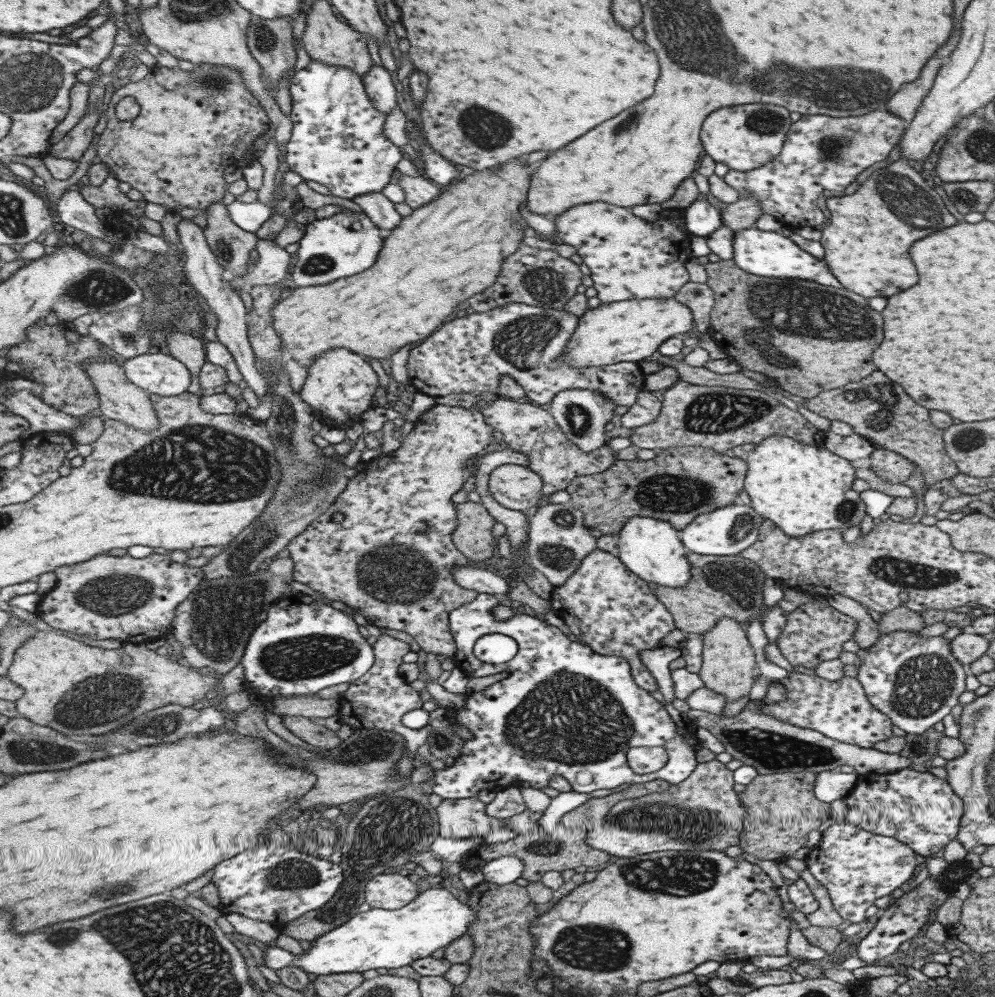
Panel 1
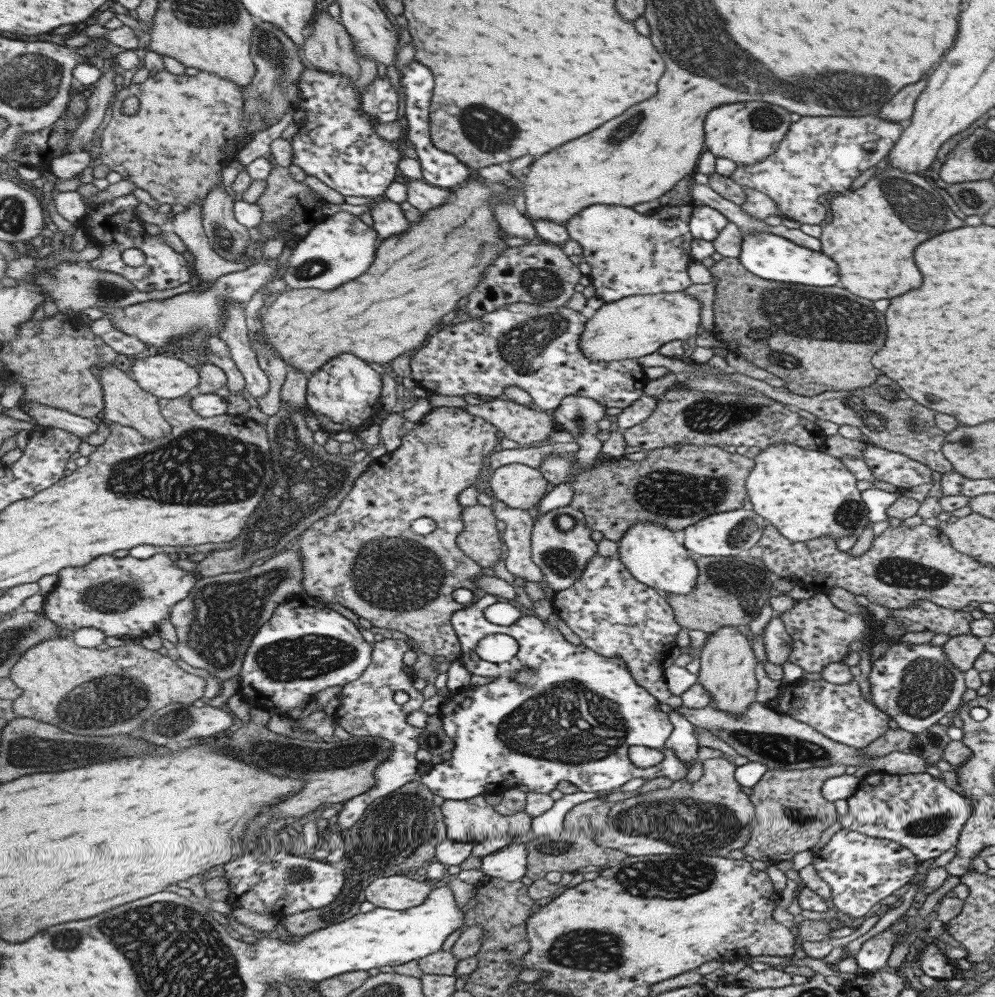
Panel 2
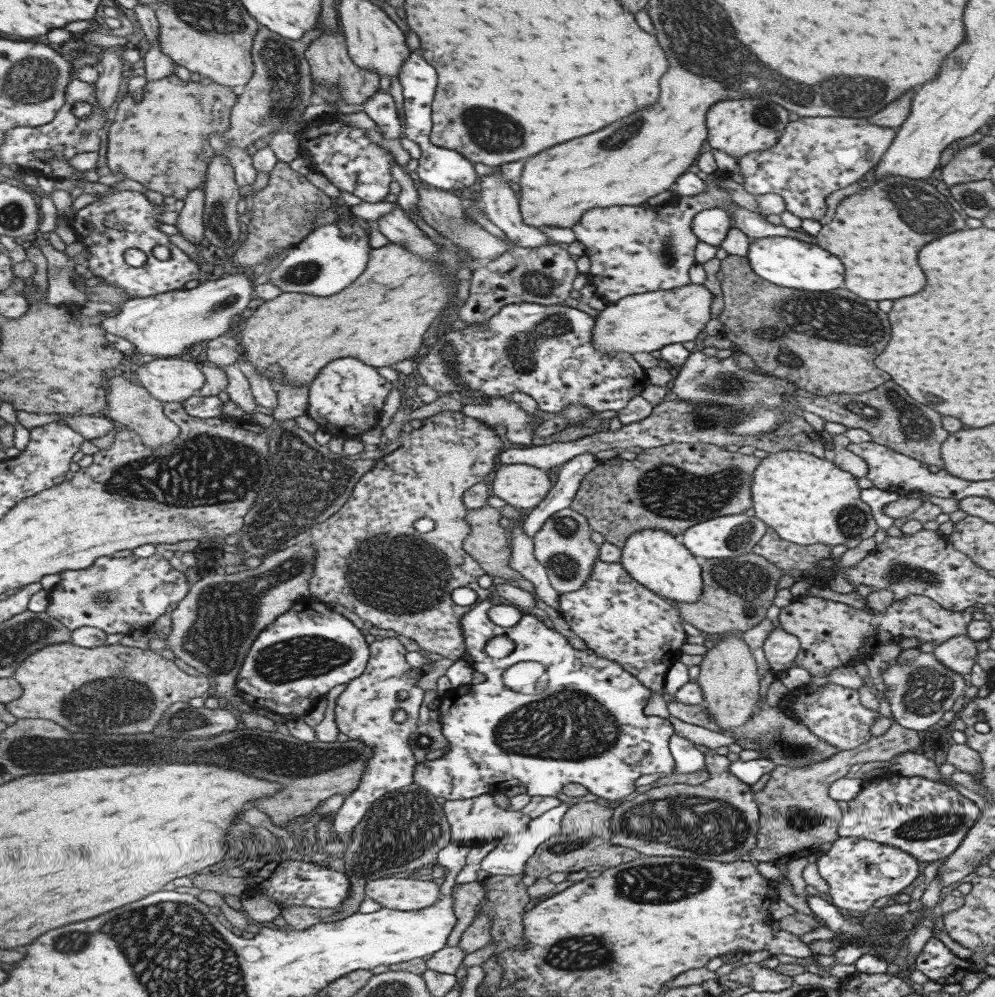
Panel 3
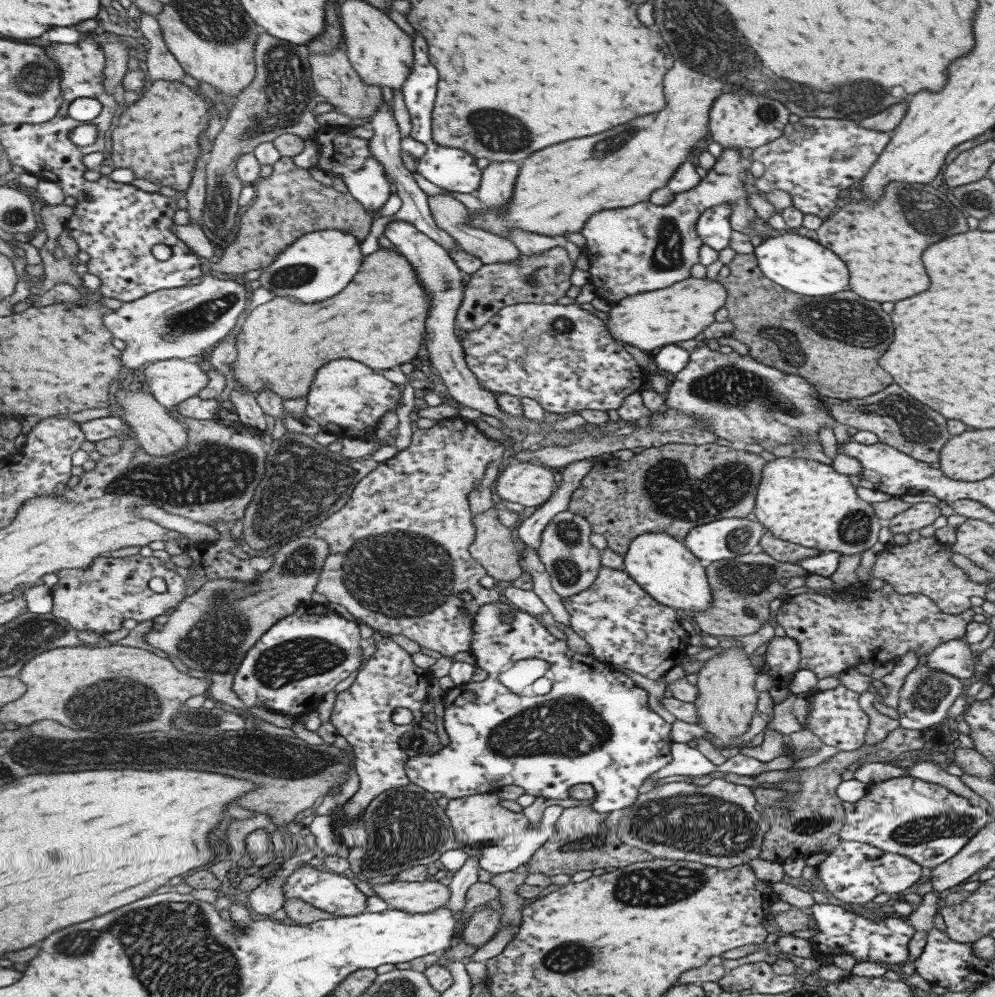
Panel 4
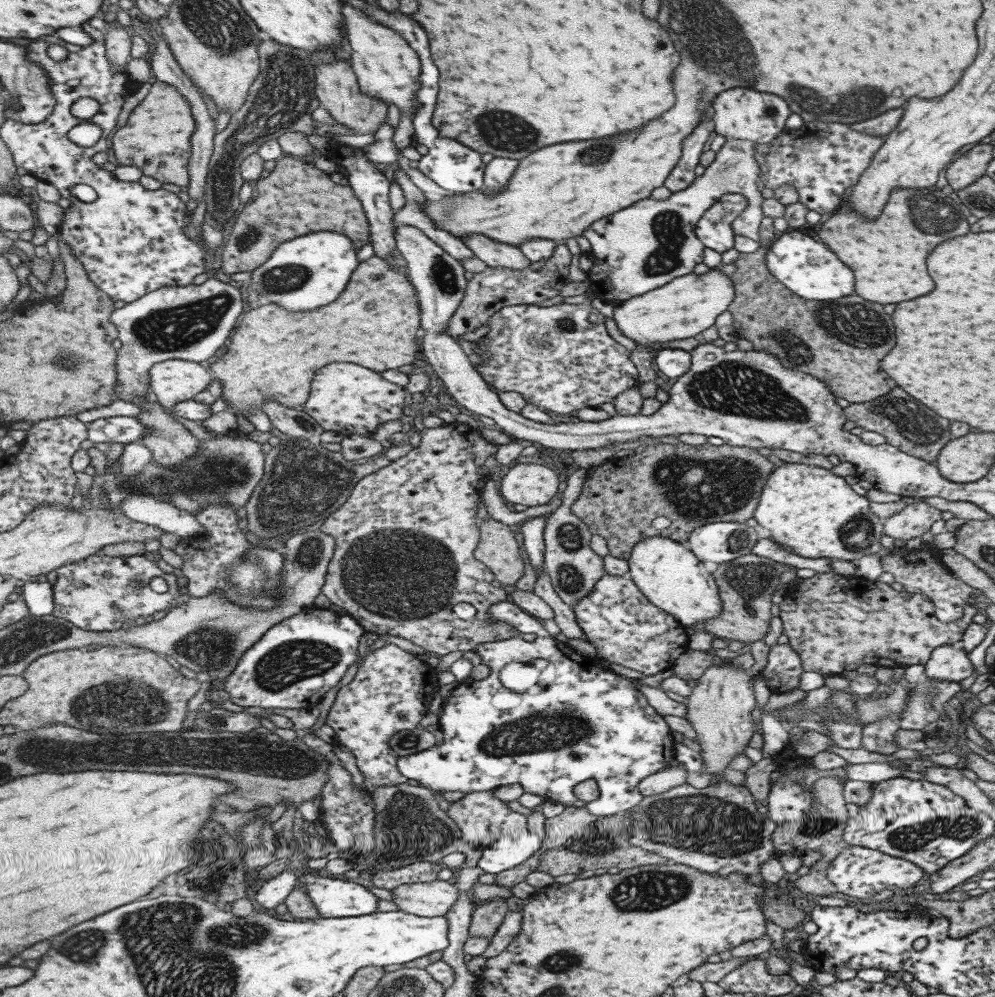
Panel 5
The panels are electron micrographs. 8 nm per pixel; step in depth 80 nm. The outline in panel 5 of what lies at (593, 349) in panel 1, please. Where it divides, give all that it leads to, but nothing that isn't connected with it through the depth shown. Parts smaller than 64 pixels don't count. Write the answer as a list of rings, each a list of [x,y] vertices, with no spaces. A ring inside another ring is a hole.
[[[709,270],[705,274],[687,274],[676,277],[674,280],[660,288],[655,288],[645,294],[624,300],[622,303],[614,304],[613,322],[619,329],[619,332],[633,340],[637,345],[647,346],[655,349],[655,346],[661,342],[669,342],[669,340],[683,340],[683,338],[691,338],[699,332],[703,332],[705,328],[715,323],[715,320],[721,312],[728,310],[731,300],[733,300],[735,289],[729,281],[729,277],[723,275],[720,271]]]

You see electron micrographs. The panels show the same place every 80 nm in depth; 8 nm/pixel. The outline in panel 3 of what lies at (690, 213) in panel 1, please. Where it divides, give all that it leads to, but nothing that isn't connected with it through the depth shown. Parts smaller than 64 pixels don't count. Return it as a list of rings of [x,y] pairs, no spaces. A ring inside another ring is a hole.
[[[708,208],[697,212],[690,222],[690,229],[697,241],[718,249],[726,232],[733,226],[728,213],[720,208]]]

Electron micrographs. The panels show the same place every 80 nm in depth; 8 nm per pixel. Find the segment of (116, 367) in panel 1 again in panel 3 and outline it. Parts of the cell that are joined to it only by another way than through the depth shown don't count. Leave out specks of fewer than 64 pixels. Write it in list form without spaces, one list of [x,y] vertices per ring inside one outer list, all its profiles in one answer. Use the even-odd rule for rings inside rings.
[[[119,372],[111,378],[111,404],[109,404],[109,416],[121,427],[129,428],[142,437],[142,444],[153,447],[162,447],[174,443],[178,439],[182,428],[166,415],[164,402],[149,393],[135,377],[126,372]]]

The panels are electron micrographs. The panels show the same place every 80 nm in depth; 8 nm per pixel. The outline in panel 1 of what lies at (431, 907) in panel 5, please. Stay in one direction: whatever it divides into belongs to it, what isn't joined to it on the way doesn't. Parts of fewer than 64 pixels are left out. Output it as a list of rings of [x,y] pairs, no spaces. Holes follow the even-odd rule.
[[[397,873],[378,874],[372,876],[364,884],[361,891],[361,900],[370,908],[382,908],[383,910],[397,910],[424,888],[423,882],[411,882],[407,876]]]

